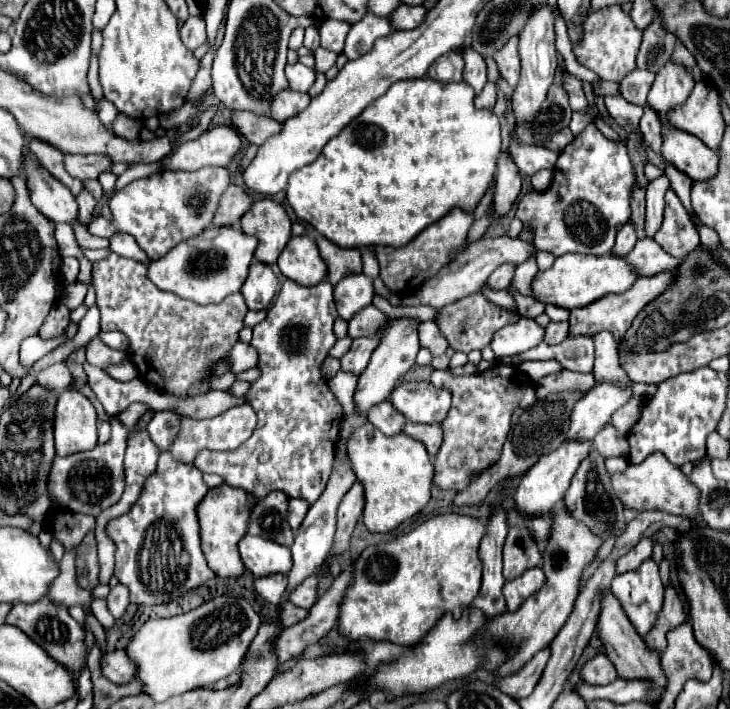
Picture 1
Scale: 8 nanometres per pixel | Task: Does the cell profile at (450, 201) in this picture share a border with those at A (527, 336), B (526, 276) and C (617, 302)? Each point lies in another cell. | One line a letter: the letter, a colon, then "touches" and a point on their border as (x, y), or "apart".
A: apart
B: apart
C: apart

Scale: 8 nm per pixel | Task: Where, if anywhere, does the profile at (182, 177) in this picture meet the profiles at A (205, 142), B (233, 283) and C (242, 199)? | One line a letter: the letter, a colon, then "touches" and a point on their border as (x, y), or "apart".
A: touches (195, 169)
B: touches (180, 242)
C: touches (219, 203)

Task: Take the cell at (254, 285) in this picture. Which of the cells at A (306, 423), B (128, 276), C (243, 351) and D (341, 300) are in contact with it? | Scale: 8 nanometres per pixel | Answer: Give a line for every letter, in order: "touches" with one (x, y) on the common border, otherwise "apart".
A: touches (273, 299)
B: touches (244, 300)
C: apart
D: apart

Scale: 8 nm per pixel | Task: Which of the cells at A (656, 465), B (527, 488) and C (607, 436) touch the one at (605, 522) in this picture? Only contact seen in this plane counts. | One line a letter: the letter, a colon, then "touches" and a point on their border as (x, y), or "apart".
A: touches (615, 493)
B: touches (574, 475)
C: touches (599, 454)

